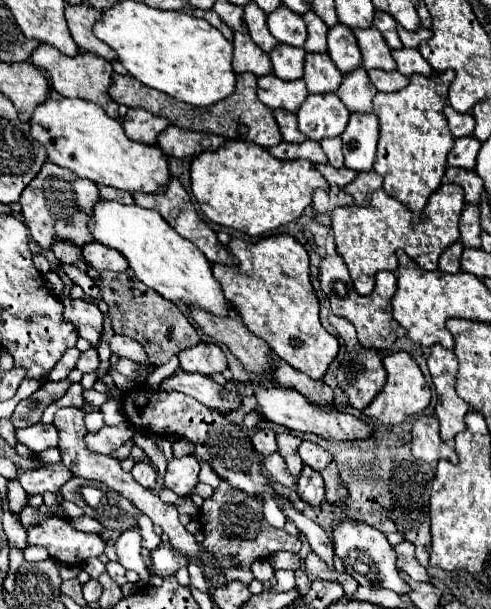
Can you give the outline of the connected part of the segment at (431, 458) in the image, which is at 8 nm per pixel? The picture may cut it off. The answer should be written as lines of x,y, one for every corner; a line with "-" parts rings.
421,416
419,420
415,420
411,452
413,456
417,456
417,460
429,464
435,464
439,460
449,460
451,464
457,464
455,450
439,438
439,422
435,416

